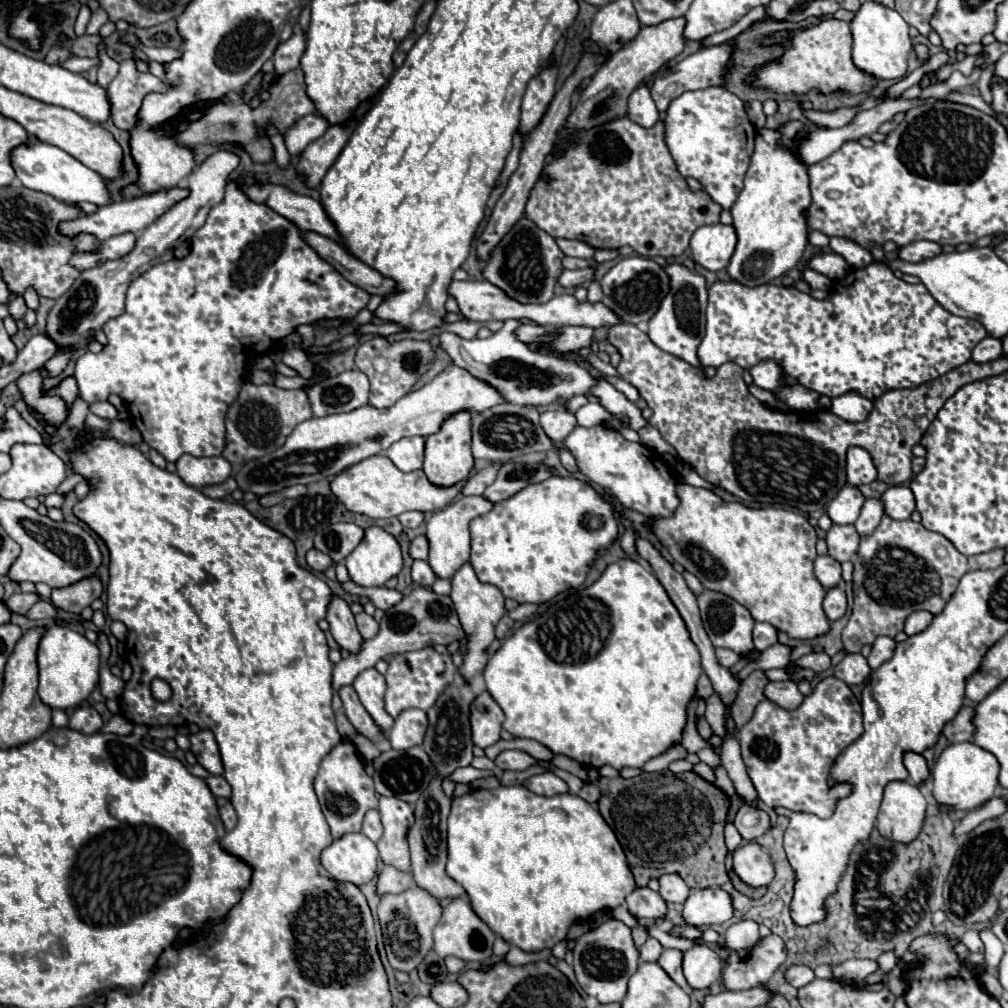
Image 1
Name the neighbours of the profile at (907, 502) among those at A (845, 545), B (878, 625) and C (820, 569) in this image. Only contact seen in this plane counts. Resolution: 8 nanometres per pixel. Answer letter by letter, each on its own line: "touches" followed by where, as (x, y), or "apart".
A: apart
B: touches (895, 518)
C: apart

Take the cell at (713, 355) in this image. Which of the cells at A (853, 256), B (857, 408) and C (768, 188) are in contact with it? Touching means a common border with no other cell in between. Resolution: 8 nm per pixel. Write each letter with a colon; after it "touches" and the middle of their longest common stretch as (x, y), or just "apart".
A: touches (863, 266)
B: touches (855, 393)
C: touches (752, 287)

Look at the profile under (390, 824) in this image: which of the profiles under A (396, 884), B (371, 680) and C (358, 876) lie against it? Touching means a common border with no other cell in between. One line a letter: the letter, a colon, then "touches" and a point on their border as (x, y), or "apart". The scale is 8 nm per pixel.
A: touches (397, 868)
B: apart
C: touches (378, 850)

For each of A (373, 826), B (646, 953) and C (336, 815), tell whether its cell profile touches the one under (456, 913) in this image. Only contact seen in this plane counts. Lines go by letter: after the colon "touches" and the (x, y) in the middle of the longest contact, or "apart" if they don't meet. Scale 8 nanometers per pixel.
A: apart
B: apart
C: apart

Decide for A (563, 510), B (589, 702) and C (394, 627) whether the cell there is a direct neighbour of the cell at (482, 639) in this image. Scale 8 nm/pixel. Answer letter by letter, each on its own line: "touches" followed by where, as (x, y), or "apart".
A: touches (485, 582)
B: touches (485, 667)
C: touches (457, 615)

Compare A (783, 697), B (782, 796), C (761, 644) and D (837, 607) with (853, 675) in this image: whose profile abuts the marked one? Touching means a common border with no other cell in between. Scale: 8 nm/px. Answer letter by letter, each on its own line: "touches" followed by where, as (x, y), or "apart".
A: apart
B: touches (842, 680)
C: apart
D: apart

